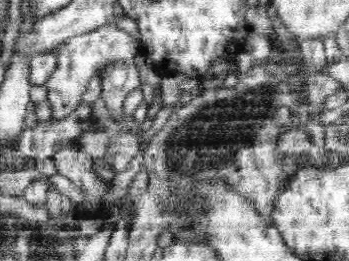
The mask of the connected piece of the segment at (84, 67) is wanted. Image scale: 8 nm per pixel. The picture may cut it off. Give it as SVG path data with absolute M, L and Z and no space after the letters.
M115 24L103 25L95 31L67 39L58 49L57 69L46 83L46 100L52 109L50 119L58 120L71 115L71 112L82 104L83 93L91 79L101 72L104 66L116 61L133 59L141 51L140 40L119 29Z

